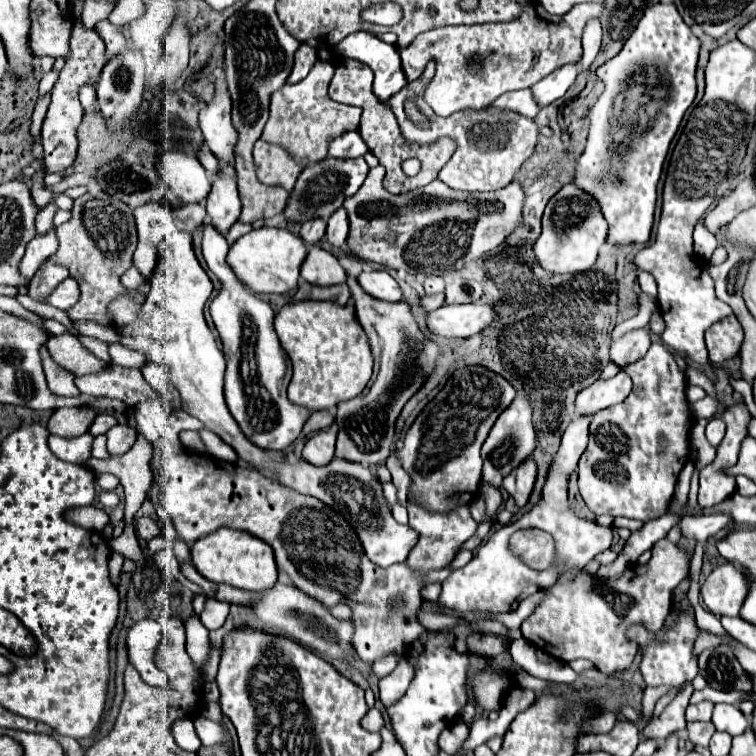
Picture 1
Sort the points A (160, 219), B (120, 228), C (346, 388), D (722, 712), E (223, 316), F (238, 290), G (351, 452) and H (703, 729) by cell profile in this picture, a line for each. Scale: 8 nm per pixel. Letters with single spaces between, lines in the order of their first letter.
A
B
C
D
E F
G
H

